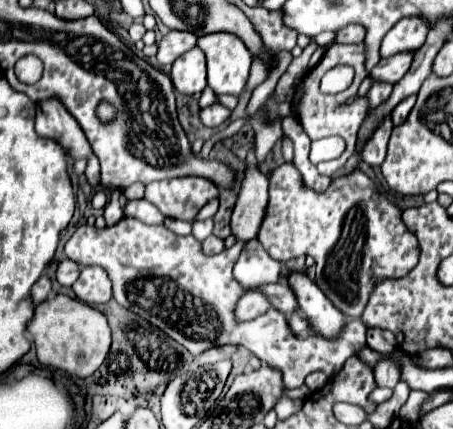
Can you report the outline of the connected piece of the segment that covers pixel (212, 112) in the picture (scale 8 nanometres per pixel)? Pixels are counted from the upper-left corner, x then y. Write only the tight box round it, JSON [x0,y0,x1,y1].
[199,102,231,128]

